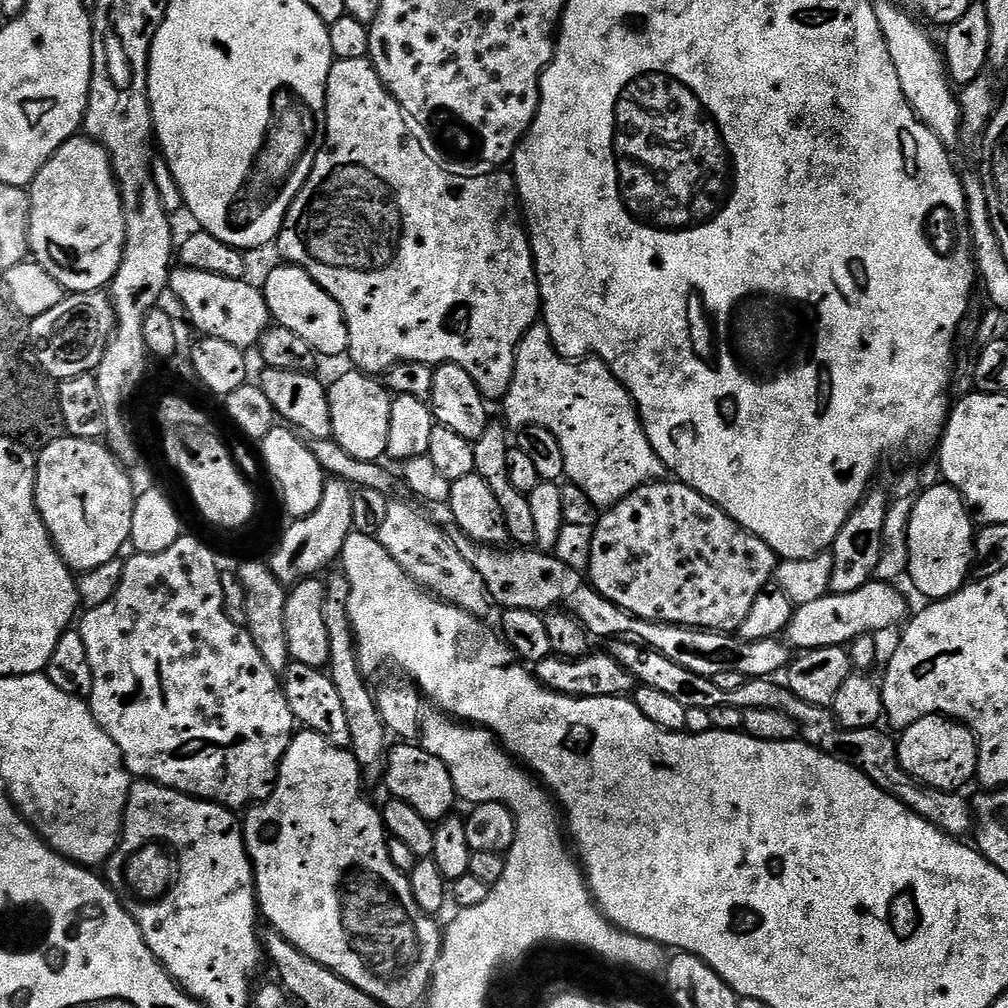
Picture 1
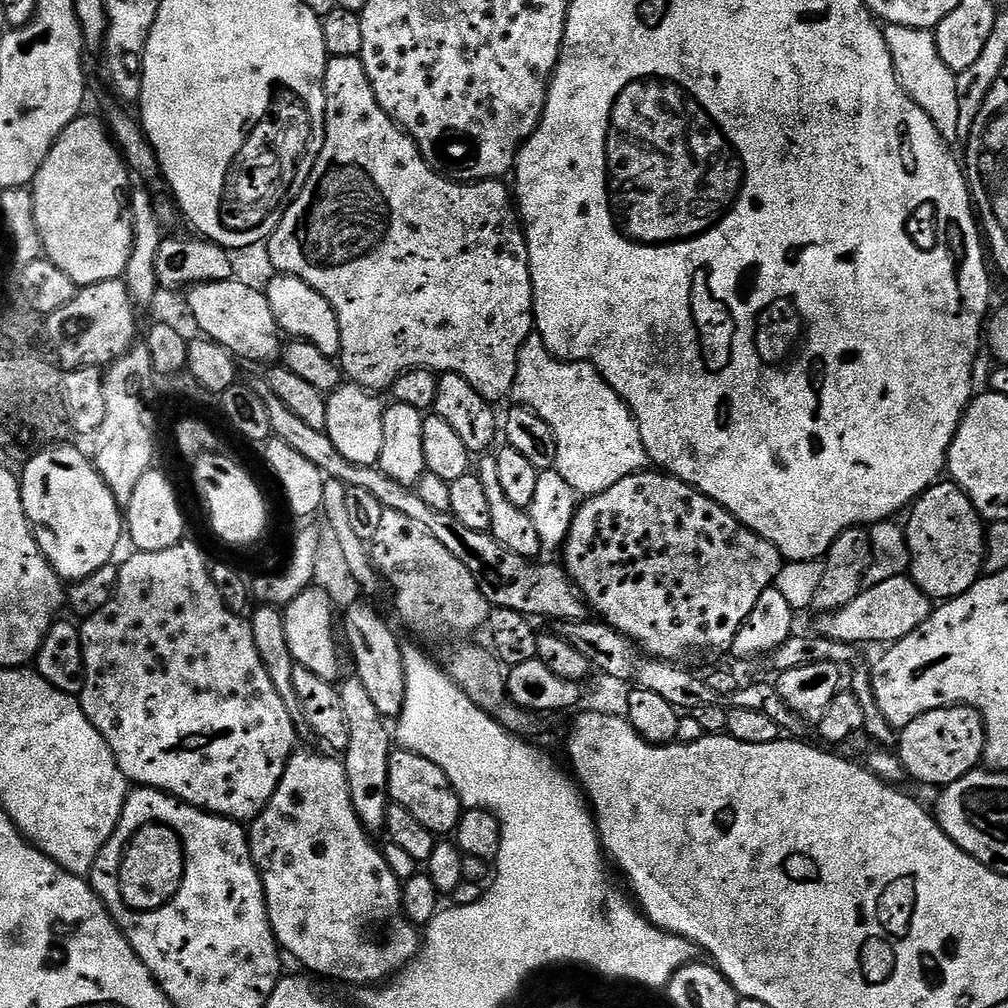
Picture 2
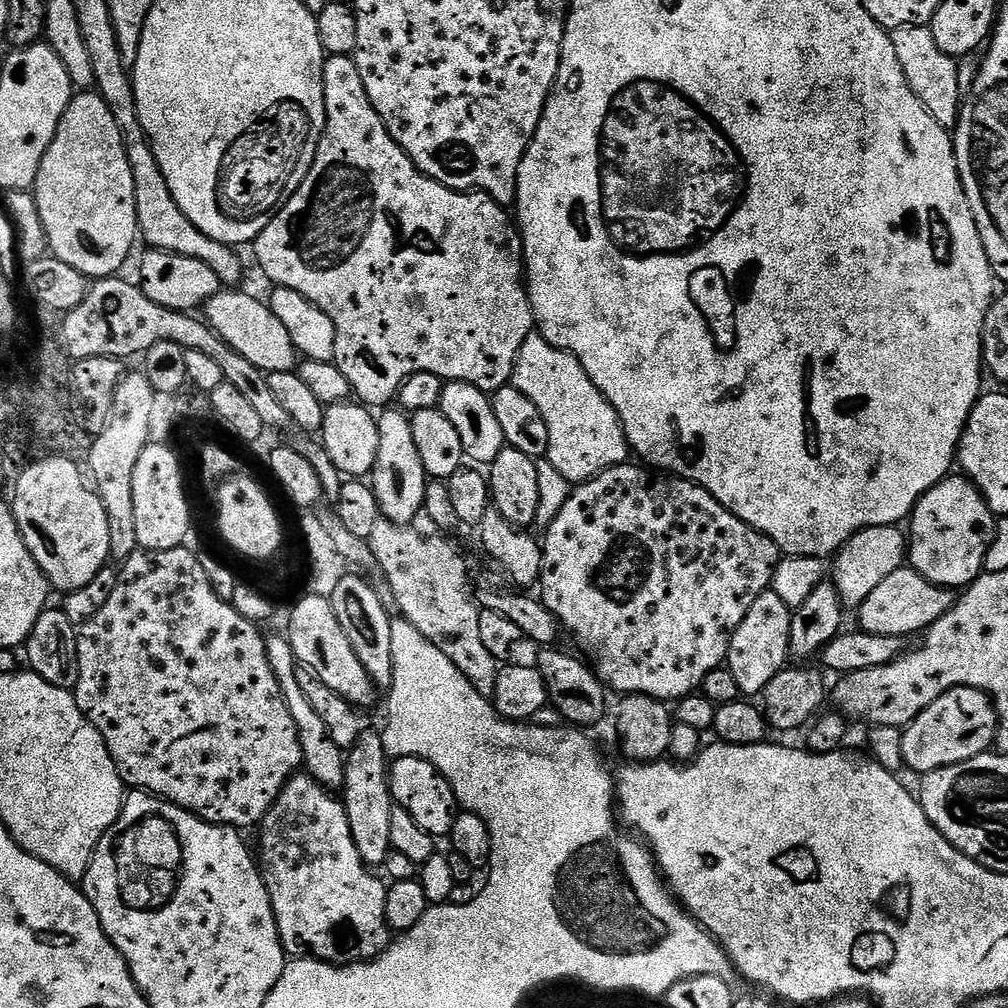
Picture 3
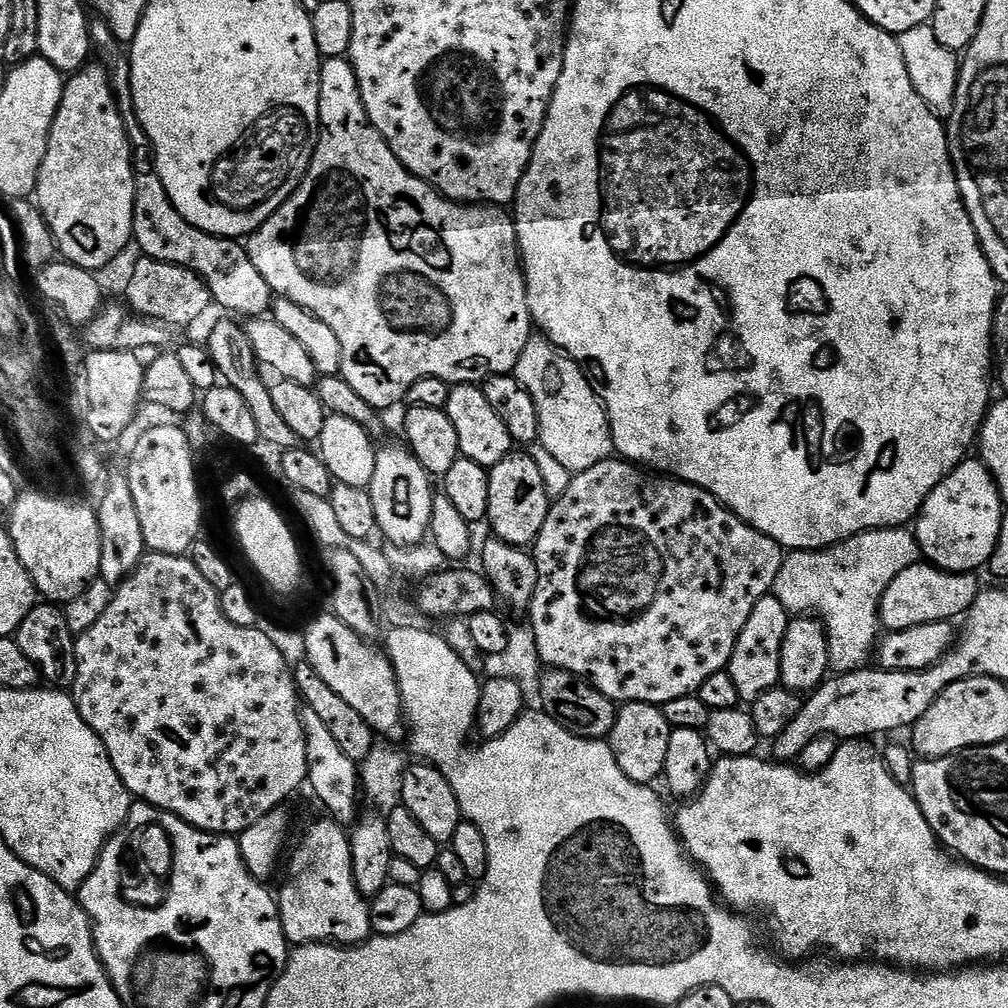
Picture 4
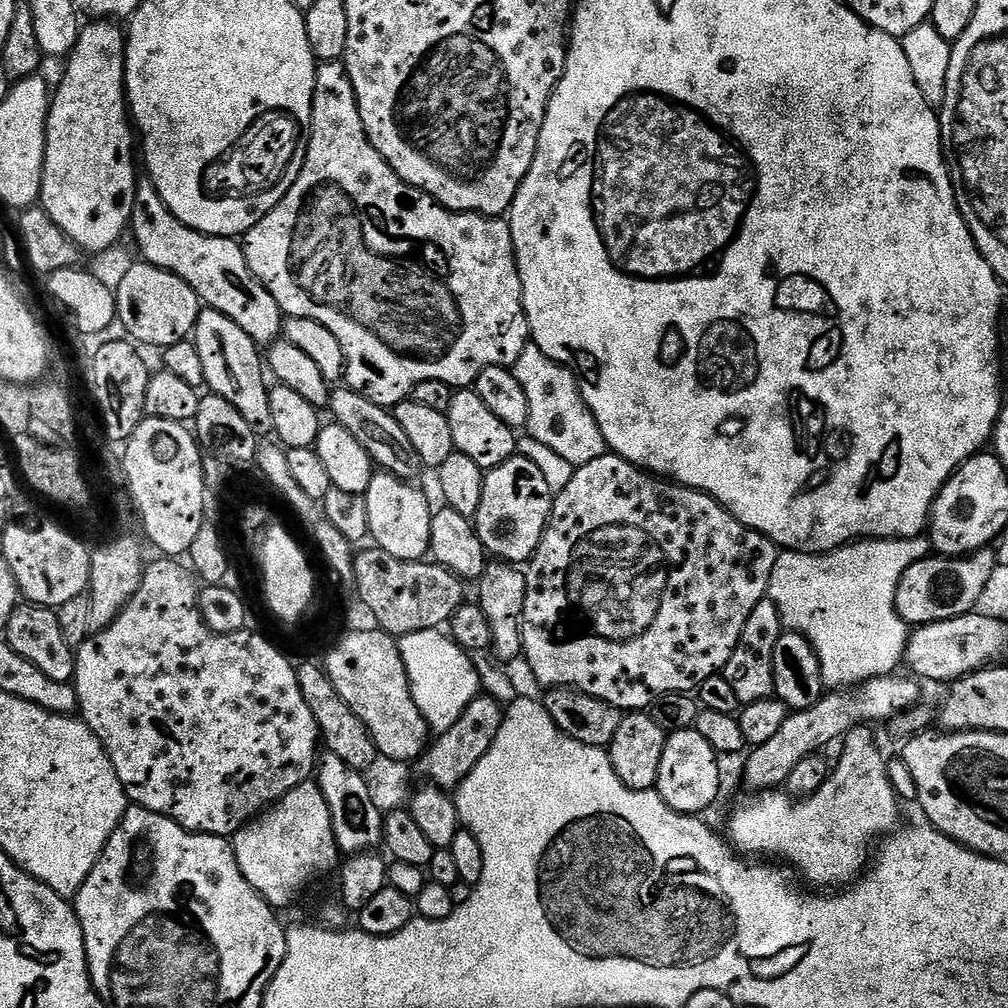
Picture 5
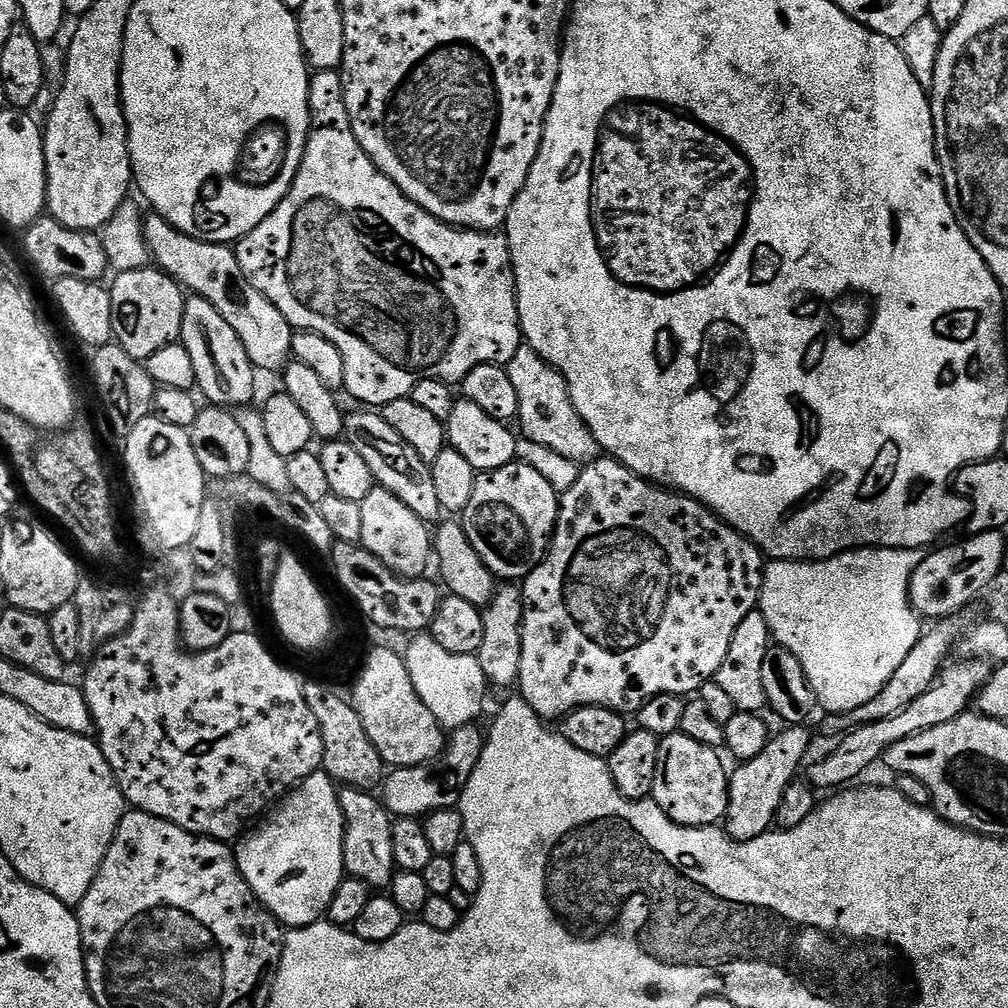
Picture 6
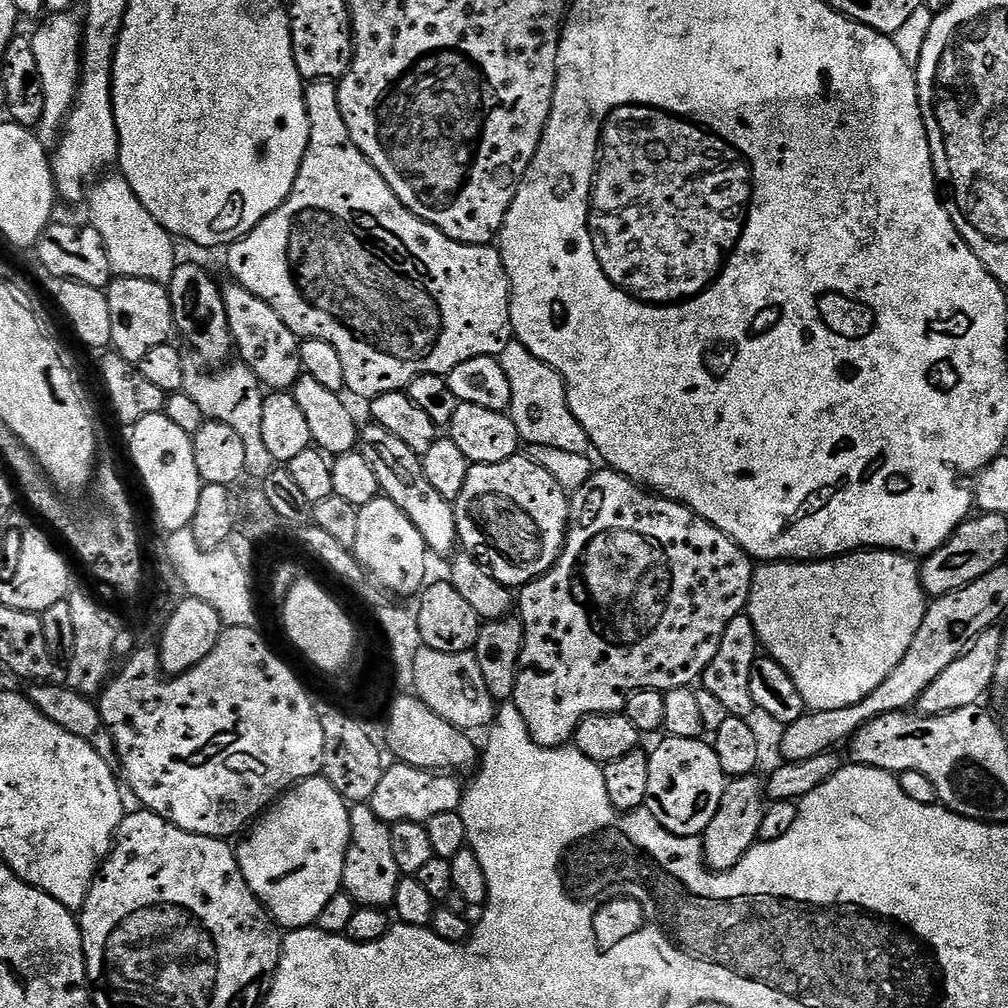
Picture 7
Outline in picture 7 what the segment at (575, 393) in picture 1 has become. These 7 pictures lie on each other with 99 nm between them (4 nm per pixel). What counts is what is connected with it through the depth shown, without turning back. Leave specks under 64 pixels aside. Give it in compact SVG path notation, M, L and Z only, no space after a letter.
M515 338L510 342L510 346L506 346L506 350L502 350L498 359L510 382L510 402L512 403L510 415L521 441L525 445L552 446L555 449L566 450L567 453L589 455L588 435L586 430L582 430L578 418L574 418L574 414L570 410L568 392L564 389L564 379L560 377L559 372L553 370L546 362L534 358L534 354L530 354L530 350L526 350L526 346L522 346L520 341Z

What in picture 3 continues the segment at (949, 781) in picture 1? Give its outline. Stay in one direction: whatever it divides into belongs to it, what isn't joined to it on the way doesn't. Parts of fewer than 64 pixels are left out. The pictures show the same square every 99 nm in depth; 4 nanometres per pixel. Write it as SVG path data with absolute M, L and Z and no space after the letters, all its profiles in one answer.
M952 688L942 698L930 702L903 729L902 752L905 765L917 774L942 770L958 762L966 762L989 751L996 742L998 717L996 705L987 692L977 688Z

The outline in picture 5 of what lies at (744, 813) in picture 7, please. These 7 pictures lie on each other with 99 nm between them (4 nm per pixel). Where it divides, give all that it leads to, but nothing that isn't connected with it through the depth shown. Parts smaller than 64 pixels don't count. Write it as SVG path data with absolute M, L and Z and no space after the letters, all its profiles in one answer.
M893 674L866 680L851 690L832 690L821 696L820 701L801 712L792 712L786 722L782 722L782 730L770 738L770 742L762 742L762 746L752 748L747 753L748 761L744 764L744 780L752 790L776 790L787 785L790 770L802 762L802 758L824 750L831 740L839 741L857 726L875 725L875 720L887 722L897 712L905 712L907 708L917 707L921 703L921 685L907 675Z

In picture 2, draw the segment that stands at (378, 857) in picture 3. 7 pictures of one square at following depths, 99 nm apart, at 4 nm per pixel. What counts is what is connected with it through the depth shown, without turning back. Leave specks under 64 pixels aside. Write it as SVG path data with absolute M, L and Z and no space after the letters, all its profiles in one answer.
M355 674L345 675L338 687L342 707L346 710L346 726L350 726L350 746L342 754L346 770L346 782L350 786L350 798L362 826L370 834L384 832L390 797L388 795L388 771L394 751L394 736L387 719L374 706L369 692Z

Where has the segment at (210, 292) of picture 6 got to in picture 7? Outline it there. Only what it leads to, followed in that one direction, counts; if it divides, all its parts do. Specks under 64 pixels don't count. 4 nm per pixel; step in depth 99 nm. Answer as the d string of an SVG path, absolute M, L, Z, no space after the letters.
M228 282L222 289L232 342L238 356L240 352L239 359L259 378L265 389L274 392L292 389L304 371L300 357L300 337L292 333L290 326L286 326L286 322L282 322L282 318L278 318L278 314L274 314L266 302L262 302L262 298L250 294L250 290L241 284Z

